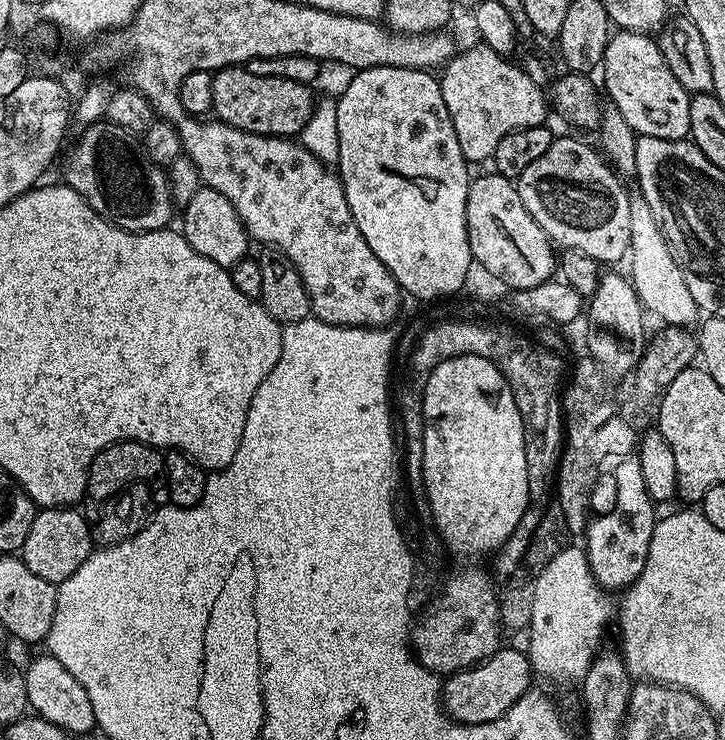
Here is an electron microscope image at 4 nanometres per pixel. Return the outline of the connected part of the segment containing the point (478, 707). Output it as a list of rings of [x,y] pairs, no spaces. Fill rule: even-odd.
[[[504,646],[487,660],[481,660],[479,664],[466,668],[462,672],[451,673],[442,684],[442,708],[457,724],[485,724],[506,714],[514,702],[518,702],[530,691],[533,687],[532,680],[534,681],[534,673],[527,655],[521,649],[519,652],[516,648]]]

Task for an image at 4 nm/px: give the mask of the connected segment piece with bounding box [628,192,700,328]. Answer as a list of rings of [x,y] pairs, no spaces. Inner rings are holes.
[[[633,193],[629,200],[631,246],[628,255],[628,263],[630,262],[628,276],[639,294],[640,303],[650,314],[652,312],[662,319],[665,325],[687,328],[695,325],[700,316],[699,308],[690,295],[690,288],[686,285],[681,268],[665,241],[660,224],[654,218],[653,211],[641,193]]]

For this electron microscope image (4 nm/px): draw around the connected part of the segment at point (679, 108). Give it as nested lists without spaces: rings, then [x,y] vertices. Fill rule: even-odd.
[[[617,31],[609,35],[602,63],[602,88],[610,99],[611,107],[626,118],[637,136],[682,140],[690,130],[690,102],[692,96],[670,74],[666,58],[662,58],[660,45],[651,35],[643,32]]]

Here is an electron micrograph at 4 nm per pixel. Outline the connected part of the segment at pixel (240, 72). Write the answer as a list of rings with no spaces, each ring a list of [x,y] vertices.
[[[233,66],[221,68],[212,77],[214,82],[214,102],[212,112],[222,124],[229,124],[250,134],[263,136],[299,137],[300,131],[310,122],[312,111],[316,109],[317,97],[312,97],[313,89],[302,82],[290,82],[290,78],[274,78],[250,74],[247,67]]]

